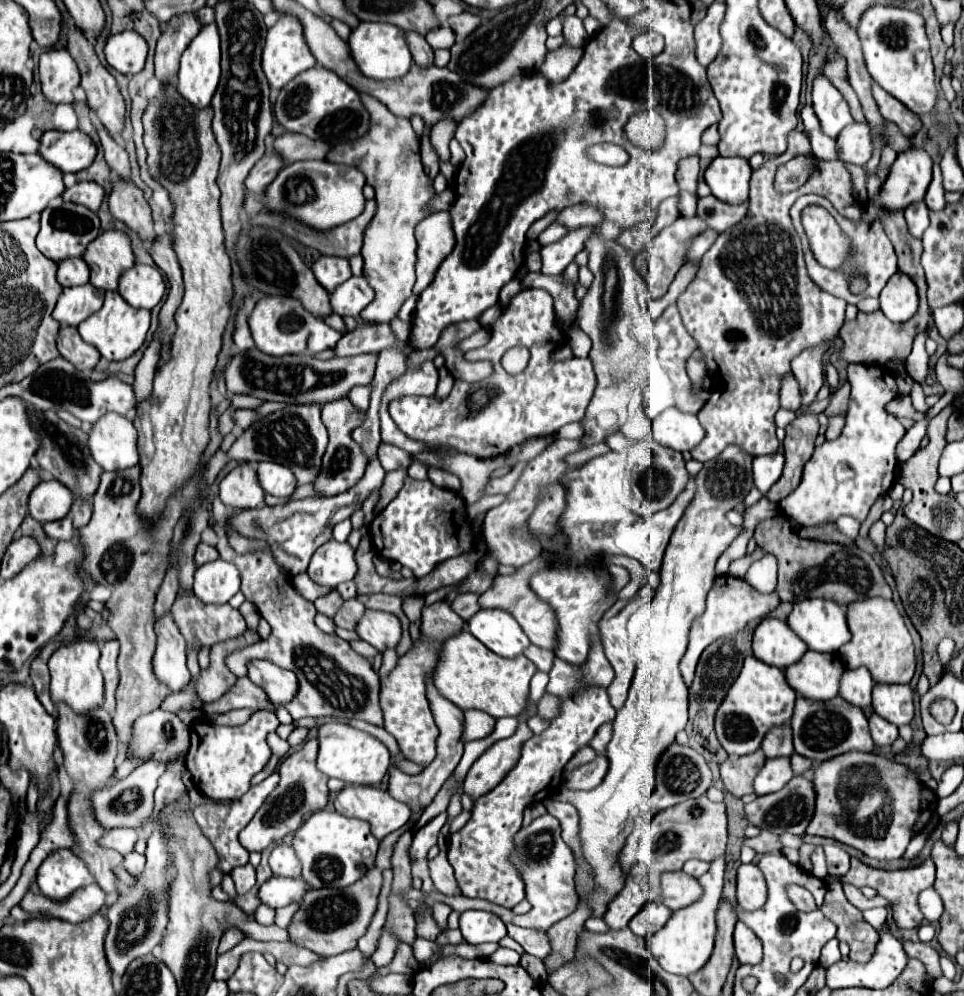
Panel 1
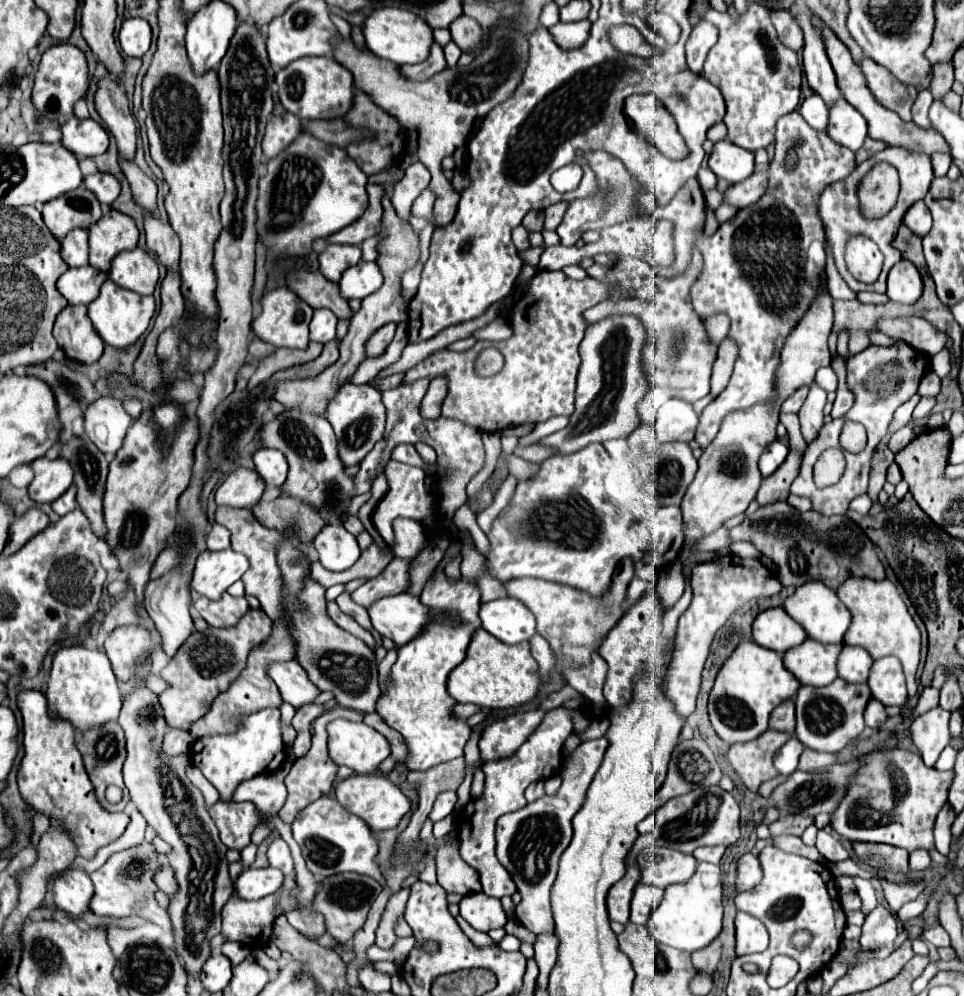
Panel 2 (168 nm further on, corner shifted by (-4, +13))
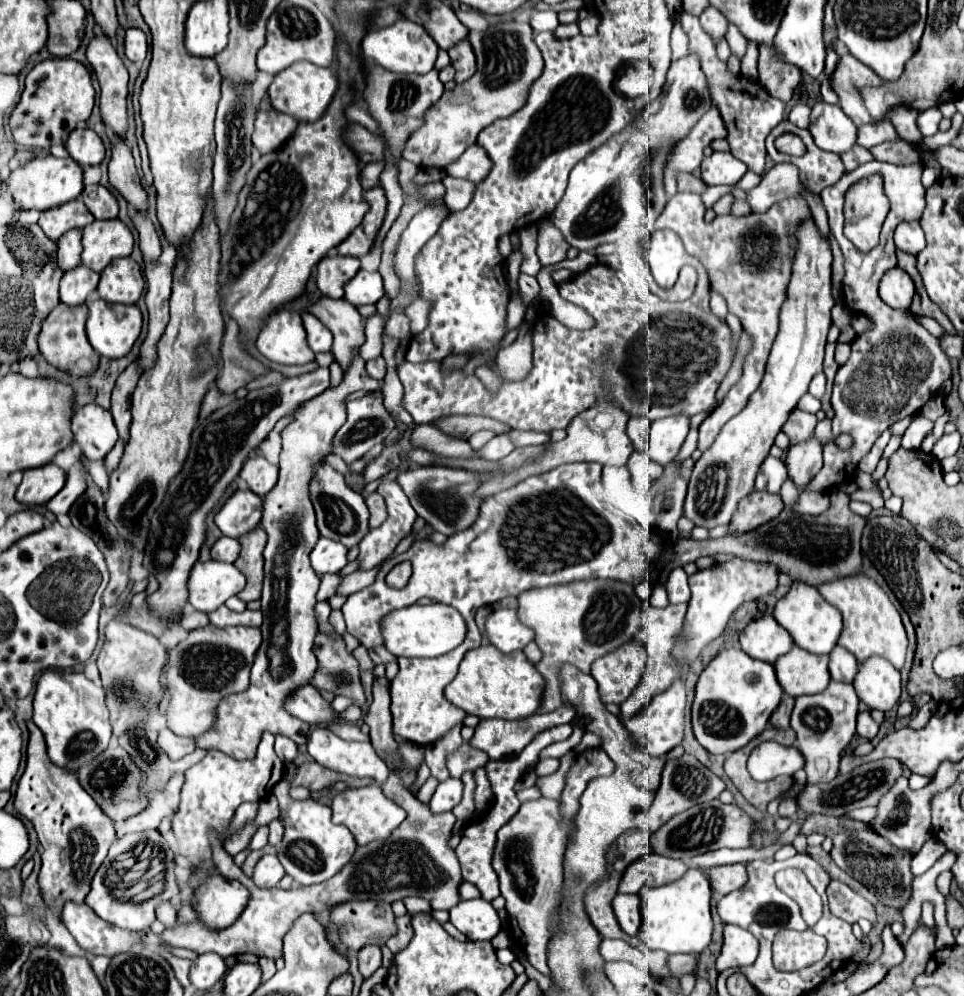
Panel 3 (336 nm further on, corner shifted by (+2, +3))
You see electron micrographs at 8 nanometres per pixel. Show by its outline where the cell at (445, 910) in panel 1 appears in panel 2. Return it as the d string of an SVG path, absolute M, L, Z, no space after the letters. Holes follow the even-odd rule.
M455 830L451 832L451 838L453 840L449 842L449 846L437 848L437 882L447 892L455 892L461 896L469 892L479 892L481 884L477 872L471 866L465 866L465 862L461 862Z

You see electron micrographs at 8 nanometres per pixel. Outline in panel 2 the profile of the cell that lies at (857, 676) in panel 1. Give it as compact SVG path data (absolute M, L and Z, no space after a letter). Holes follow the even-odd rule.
M843 646L841 658L837 662L839 676L845 682L851 684L865 684L869 678L869 670L873 666L873 658L869 658L867 650L853 648L853 646Z

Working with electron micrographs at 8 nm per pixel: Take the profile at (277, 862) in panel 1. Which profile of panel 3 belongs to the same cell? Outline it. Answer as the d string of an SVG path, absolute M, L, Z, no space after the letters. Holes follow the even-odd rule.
M263 856L257 862L251 880L259 888L273 888L283 876L285 876L285 872L283 872L283 866L279 864L279 860L275 856Z

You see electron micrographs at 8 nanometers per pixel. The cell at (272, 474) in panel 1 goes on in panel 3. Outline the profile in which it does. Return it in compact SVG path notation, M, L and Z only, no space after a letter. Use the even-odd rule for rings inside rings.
M251 456L245 462L245 468L241 468L239 476L247 482L251 492L265 496L275 486L279 468L275 464L271 464L269 460L265 460L263 456Z

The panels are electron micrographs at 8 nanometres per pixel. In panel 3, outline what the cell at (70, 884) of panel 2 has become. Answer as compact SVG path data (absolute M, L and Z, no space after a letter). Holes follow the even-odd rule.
M67 902L61 920L67 926L67 930L73 934L77 944L89 954L103 954L113 958L141 944L137 932L115 928L113 924L101 920L95 912L91 912L87 904Z

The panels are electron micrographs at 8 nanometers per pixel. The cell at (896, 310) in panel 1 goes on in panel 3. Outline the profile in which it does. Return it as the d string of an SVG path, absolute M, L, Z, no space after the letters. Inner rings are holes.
M893 268L887 270L885 276L881 278L879 294L883 302L889 304L891 308L909 308L915 294L915 286L907 272L903 272L901 268Z

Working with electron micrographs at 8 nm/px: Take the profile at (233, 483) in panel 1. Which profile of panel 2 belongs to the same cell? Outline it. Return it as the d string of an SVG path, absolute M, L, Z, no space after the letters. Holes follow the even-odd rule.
M237 468L217 488L215 502L217 502L217 506L251 508L261 500L263 490L265 490L265 482L255 470Z

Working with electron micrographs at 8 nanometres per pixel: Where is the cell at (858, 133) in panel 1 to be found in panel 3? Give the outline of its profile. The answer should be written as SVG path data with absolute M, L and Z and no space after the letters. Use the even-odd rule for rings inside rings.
M816 102L810 120L809 132L821 150L843 154L855 144L857 126L839 106Z

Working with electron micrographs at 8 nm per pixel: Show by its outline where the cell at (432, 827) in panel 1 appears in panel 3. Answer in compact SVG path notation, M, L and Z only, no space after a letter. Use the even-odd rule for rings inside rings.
M447 778L447 780L439 782L439 786L435 788L435 794L429 802L431 812L439 814L439 812L453 810L453 806L457 806L461 800L461 792L463 792L463 782L459 778Z

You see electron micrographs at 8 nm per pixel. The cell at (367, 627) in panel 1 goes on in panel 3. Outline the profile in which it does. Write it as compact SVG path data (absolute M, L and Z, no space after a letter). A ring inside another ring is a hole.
M413 604L407 608L395 610L383 618L383 638L385 638L387 650L395 656L441 656L463 642L465 622L461 614L451 606Z

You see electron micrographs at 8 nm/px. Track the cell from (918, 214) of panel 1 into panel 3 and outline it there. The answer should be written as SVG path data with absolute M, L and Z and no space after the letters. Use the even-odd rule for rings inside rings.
M903 222L895 230L895 244L899 250L909 254L919 254L925 248L925 236L919 222Z

